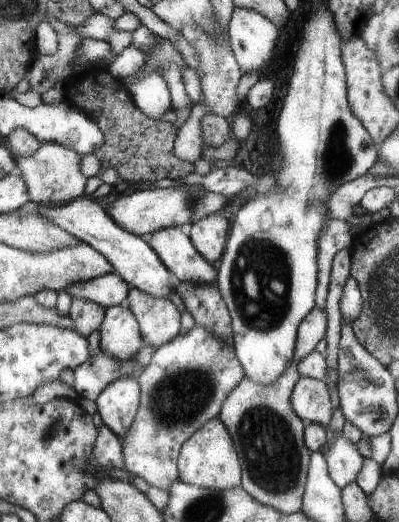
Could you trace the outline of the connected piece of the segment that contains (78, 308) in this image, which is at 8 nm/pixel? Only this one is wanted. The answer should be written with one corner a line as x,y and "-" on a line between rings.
72,299
69,316
74,325
74,330
88,338
93,331
97,331
99,326
104,323
105,312
108,308
102,305
85,301

